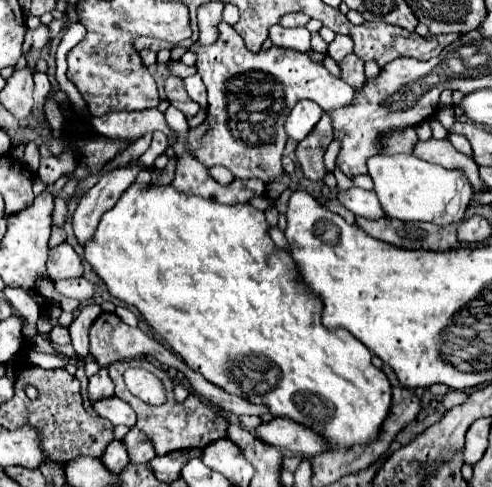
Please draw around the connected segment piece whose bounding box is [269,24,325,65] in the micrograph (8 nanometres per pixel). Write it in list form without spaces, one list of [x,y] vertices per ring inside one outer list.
[[[278,24],[273,25],[269,29],[269,38],[273,45],[281,47],[281,49],[293,49],[299,53],[305,53],[313,63],[323,65],[325,53],[317,53],[311,47],[311,33],[305,27],[297,27],[297,29],[285,29],[279,27]]]

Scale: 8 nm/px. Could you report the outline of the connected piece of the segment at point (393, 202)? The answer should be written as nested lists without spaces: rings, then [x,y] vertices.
[[[375,155],[367,161],[375,193],[387,217],[401,221],[429,221],[435,225],[451,225],[463,219],[473,197],[473,185],[461,169],[445,169],[417,159],[415,155]]]

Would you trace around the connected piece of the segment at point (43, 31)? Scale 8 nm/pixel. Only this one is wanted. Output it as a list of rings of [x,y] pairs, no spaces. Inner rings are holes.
[[[40,24],[38,28],[32,31],[33,44],[32,47],[35,49],[41,49],[49,41],[49,30],[47,25]]]

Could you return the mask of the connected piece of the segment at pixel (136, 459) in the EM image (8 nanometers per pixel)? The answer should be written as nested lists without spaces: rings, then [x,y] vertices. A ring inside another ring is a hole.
[[[131,427],[131,431],[123,437],[123,443],[127,447],[131,463],[149,463],[155,457],[149,439],[143,433],[139,433],[139,429],[135,427]]]

